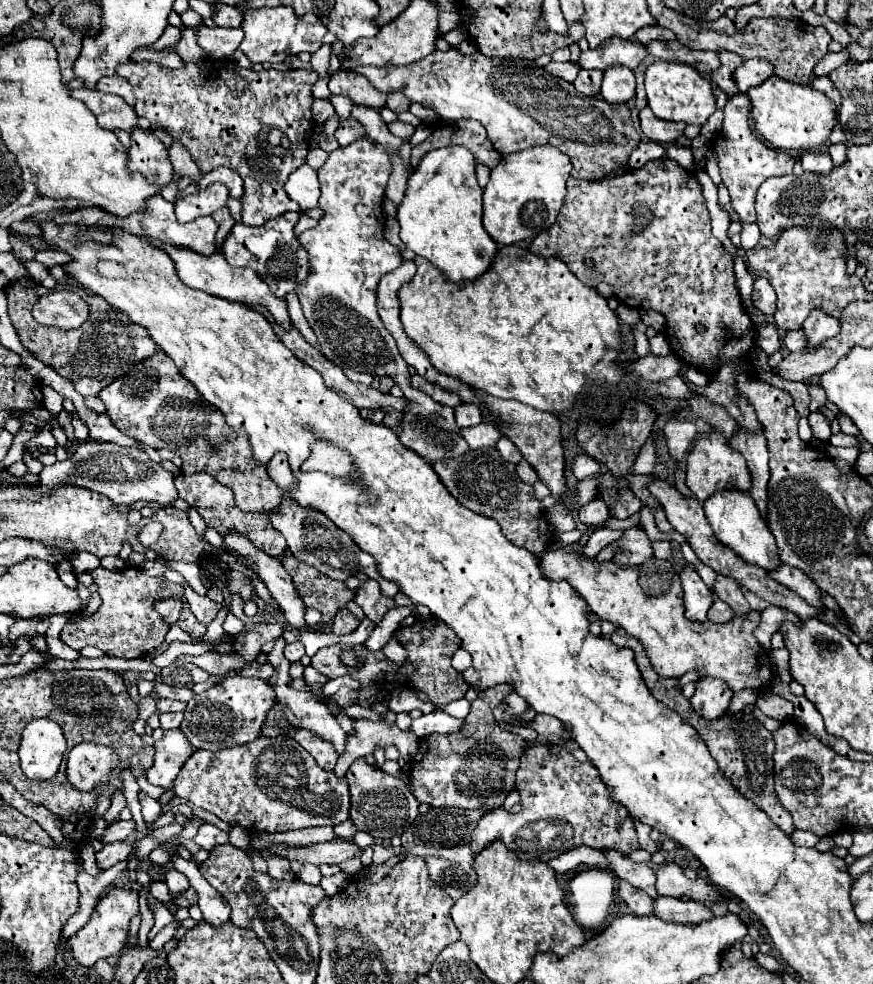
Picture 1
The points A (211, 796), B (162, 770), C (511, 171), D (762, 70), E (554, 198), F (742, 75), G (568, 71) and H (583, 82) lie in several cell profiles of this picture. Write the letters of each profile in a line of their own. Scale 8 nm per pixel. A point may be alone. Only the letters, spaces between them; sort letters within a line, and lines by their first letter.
A
B
C E
D F
G
H

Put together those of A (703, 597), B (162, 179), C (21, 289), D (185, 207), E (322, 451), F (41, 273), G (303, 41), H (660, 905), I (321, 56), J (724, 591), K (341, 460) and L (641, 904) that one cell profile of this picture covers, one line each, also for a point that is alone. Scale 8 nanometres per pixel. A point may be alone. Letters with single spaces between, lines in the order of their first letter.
A
B
C
D
E K
F
G
H
I
J
L

